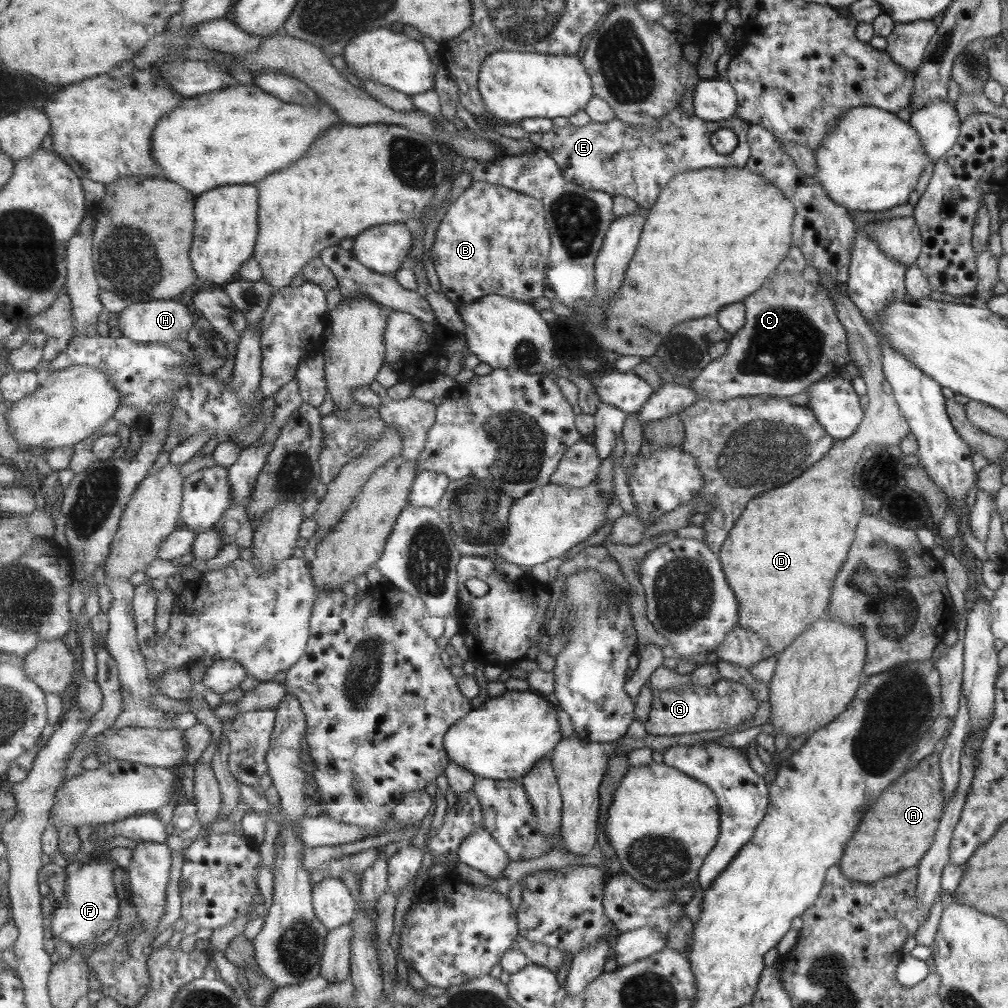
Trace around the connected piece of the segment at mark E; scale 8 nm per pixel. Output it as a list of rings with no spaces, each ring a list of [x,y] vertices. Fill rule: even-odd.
[[[681,108],[667,114],[660,122],[661,129],[655,134],[633,128],[623,120],[609,123],[591,122],[583,127],[567,126],[553,128],[547,133],[531,133],[530,141],[557,161],[563,177],[569,183],[587,190],[600,190],[613,196],[628,196],[641,207],[651,210],[661,191],[672,182],[678,173],[713,168],[747,168],[751,156],[749,145],[750,123],[741,118],[732,118],[722,126],[703,118],[683,114]],[[727,126],[739,137],[739,146],[731,154],[724,155],[715,148],[711,140],[717,130]]]

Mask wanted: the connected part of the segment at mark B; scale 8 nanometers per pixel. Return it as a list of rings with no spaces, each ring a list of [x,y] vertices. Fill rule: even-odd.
[[[477,181],[451,204],[436,230],[431,249],[433,265],[441,291],[457,306],[498,294],[534,304],[547,288],[548,264],[551,260],[552,239],[549,234],[544,202],[511,190],[497,182]]]

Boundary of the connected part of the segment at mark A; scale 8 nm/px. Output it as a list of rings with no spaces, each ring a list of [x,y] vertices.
[[[937,753],[917,761],[897,777],[897,782],[881,794],[877,804],[867,810],[865,826],[857,830],[857,838],[845,846],[845,858],[839,870],[849,879],[862,883],[877,883],[883,877],[916,867],[932,842],[943,816],[945,798],[942,795],[942,774]]]

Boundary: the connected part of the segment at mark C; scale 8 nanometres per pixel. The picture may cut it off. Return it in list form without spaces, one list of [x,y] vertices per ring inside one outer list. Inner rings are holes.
[[[778,274],[770,279],[768,286],[762,285],[747,300],[745,326],[734,334],[728,353],[708,364],[693,381],[698,400],[727,401],[729,399],[771,394],[791,396],[804,392],[807,386],[821,380],[829,370],[840,368],[848,360],[847,334],[836,317],[835,306],[828,292],[817,282],[805,281],[801,274]]]

